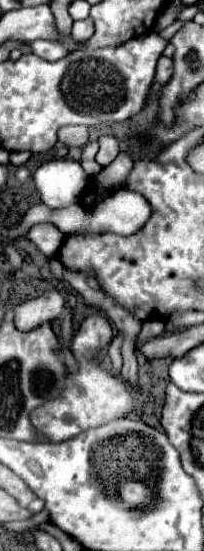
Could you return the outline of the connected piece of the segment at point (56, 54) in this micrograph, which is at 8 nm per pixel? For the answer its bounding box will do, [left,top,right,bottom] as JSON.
[30,40,68,60]

